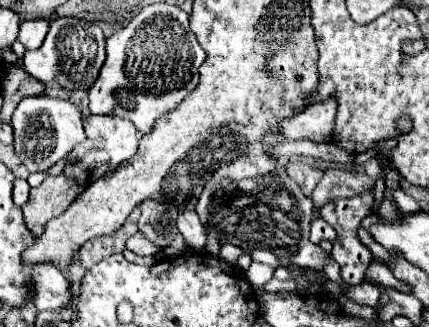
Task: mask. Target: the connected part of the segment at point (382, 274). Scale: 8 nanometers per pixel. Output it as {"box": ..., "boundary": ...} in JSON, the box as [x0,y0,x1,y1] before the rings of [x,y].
{"box":[365,261,411,293],"boundary":[[[373,261],[373,263],[371,263],[371,267],[365,272],[365,277],[375,279],[377,283],[381,283],[381,285],[385,285],[385,287],[393,287],[393,289],[397,289],[397,291],[411,293],[411,287],[409,287],[407,283],[399,281],[399,279],[391,273],[391,269],[389,269],[387,265],[379,263],[379,261]]]}

